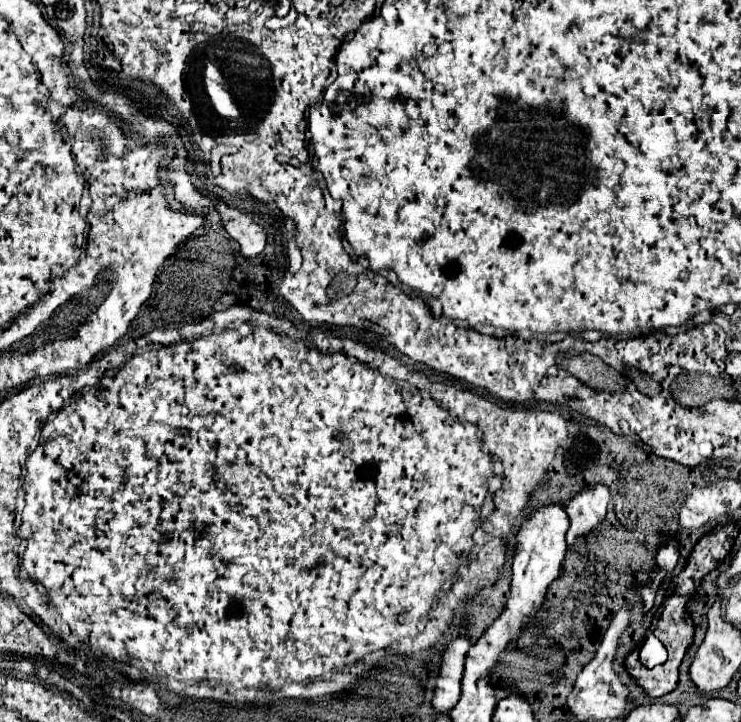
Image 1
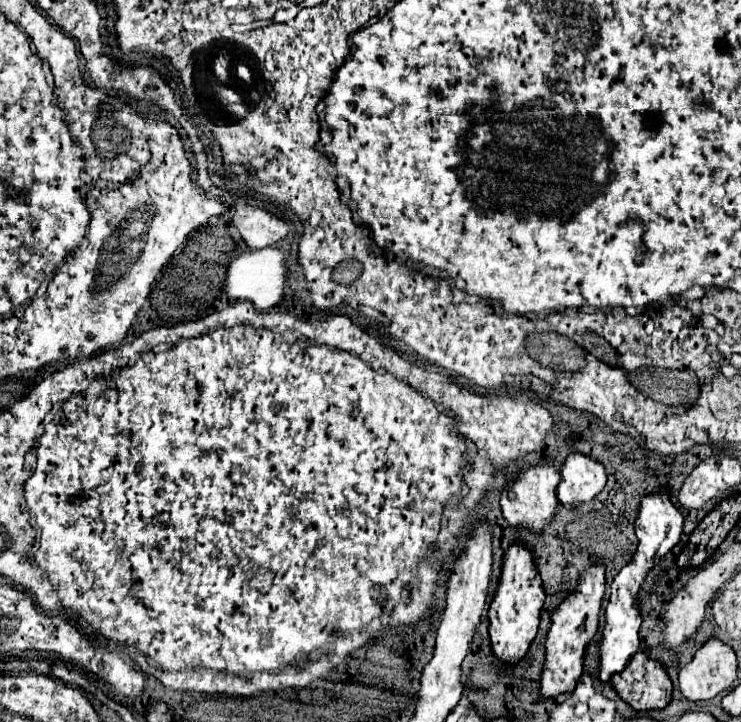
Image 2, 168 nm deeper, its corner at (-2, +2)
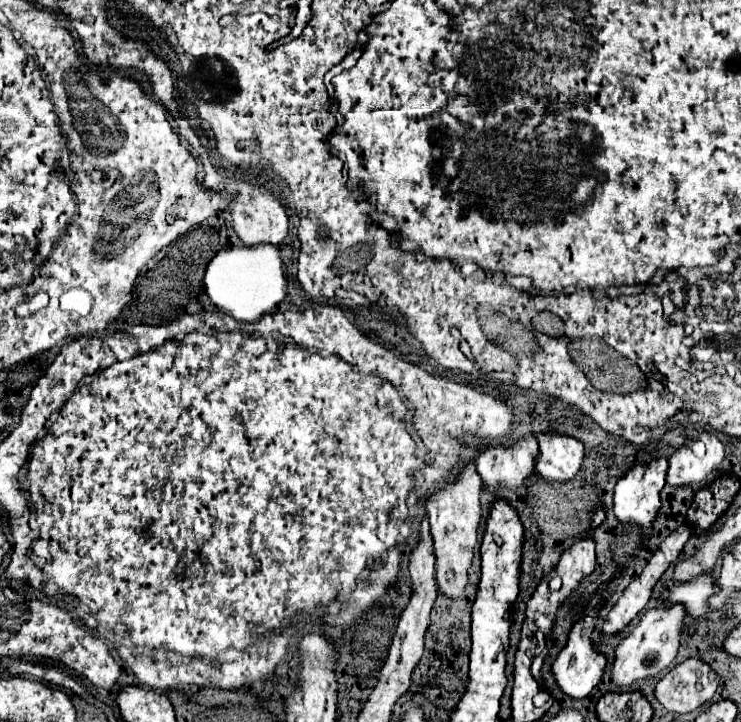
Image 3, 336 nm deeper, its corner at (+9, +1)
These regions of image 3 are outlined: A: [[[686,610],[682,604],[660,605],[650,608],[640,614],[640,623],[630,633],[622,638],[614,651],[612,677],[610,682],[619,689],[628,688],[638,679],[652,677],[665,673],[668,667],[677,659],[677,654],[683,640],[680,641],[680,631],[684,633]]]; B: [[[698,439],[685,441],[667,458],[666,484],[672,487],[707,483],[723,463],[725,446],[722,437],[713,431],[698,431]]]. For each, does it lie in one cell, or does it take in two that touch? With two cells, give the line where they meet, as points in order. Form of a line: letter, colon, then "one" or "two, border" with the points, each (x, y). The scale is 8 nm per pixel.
A: one
B: one

